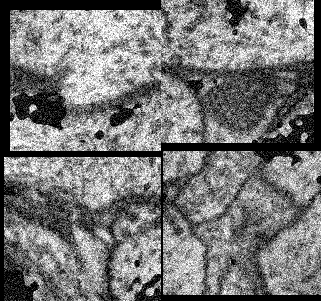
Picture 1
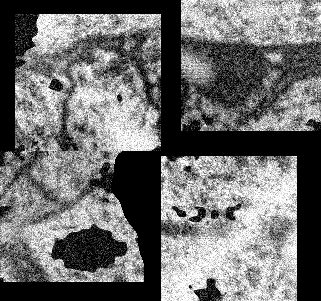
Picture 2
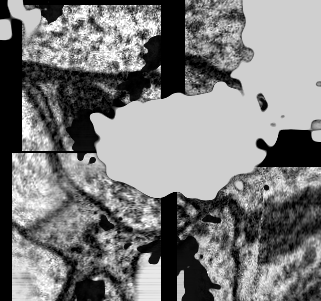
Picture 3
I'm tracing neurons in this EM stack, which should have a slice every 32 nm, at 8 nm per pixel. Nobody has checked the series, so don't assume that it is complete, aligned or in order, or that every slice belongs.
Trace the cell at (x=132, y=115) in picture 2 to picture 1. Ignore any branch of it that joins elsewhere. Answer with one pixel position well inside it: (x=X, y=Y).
(x=153, y=265)

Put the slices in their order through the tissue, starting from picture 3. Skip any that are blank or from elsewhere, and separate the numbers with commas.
3, 1, 2

